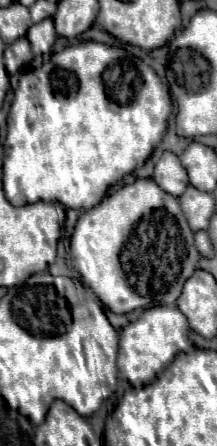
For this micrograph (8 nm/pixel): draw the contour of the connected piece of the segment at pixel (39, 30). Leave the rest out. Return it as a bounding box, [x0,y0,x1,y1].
[26,18,56,58]

